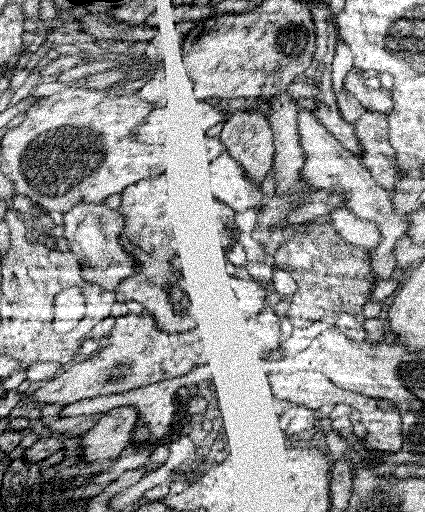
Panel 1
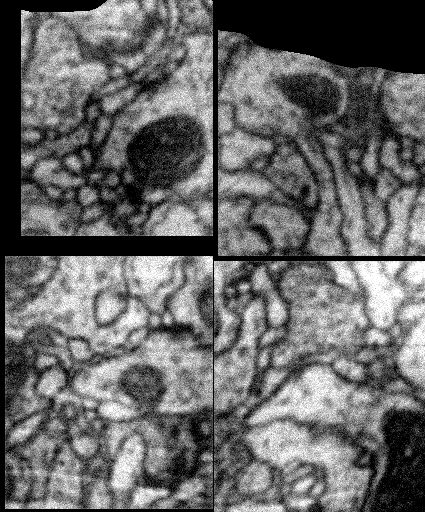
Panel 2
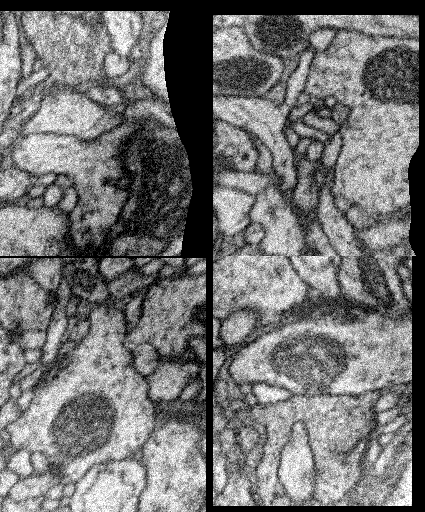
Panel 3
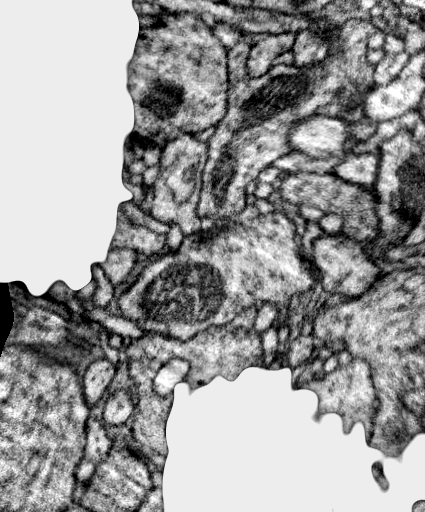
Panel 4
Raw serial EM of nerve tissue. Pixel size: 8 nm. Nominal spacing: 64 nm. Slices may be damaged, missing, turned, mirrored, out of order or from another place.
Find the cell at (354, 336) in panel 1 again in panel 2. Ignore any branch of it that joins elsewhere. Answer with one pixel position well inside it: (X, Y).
(354, 371)

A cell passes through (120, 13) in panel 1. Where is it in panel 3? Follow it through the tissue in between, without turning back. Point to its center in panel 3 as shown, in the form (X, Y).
(114, 265)

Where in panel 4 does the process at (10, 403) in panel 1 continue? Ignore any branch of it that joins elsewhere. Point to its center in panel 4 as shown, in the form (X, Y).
(105, 293)

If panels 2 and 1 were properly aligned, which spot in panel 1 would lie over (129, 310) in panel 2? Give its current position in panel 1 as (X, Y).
(89, 304)

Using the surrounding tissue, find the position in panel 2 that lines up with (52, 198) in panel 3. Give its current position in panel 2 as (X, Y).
(297, 486)

